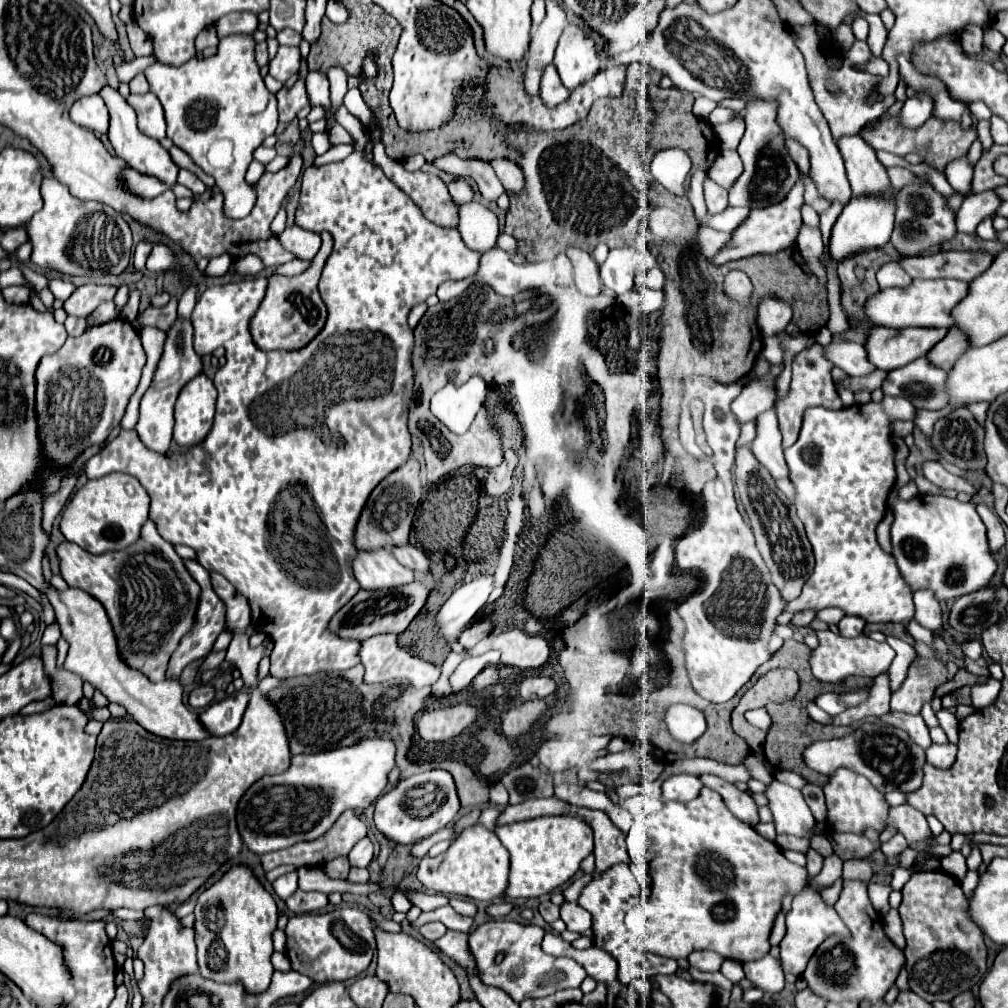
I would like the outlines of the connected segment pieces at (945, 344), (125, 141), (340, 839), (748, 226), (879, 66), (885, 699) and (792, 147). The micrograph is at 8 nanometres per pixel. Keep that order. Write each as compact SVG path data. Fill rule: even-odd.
M953 326L949 330L949 334L927 354L929 362L933 362L935 366L943 368L943 370L951 370L957 362L957 358L969 348L969 342L967 342L967 336L957 328Z
M105 86L105 88L101 90L101 96L103 96L103 100L105 100L107 108L109 108L109 114L111 114L109 140L111 140L111 144L113 144L115 154L117 154L119 158L123 158L123 160L129 164L129 168L133 168L133 170L137 170L137 172L141 172L141 174L145 174L145 176L153 176L153 178L157 178L159 182L163 182L163 184L167 184L167 186L173 188L173 184L177 182L177 172L179 172L179 168L173 164L173 160L169 160L169 152L167 152L157 140L153 140L153 138L149 138L149 136L145 136L145 134L139 132L135 110L127 104L127 100L125 100L117 90Z
M345 812L345 816L341 816L341 820L337 820L337 824L333 824L333 828L329 832L325 832L325 836L311 840L311 842L295 844L285 850L269 852L269 854L261 856L261 862L267 872L281 864L321 866L337 856L347 856L351 852L351 845L354 846L366 835L366 823L359 820L357 814ZM356 827L359 827L358 835L356 835Z
M799 178L783 202L767 206L767 208L751 210L749 218L733 232L733 240L723 250L719 250L717 256L713 256L713 264L719 266L719 264L725 264L725 262L731 262L737 258L747 258L747 256L755 256L755 254L775 254L779 250L791 248L797 240L799 228L803 226L803 220L801 220L803 190L805 190L803 178Z
M872 57L867 64L862 65L862 71L872 75L886 77L889 74L889 66L881 57Z
M881 674L875 678L875 684L869 690L869 696L865 702L861 702L857 708L845 710L841 716L833 718L835 726L851 726L853 722L861 722L865 718L881 718L889 714L889 678L887 674Z
M786 140L786 148L789 148L789 154L793 156L793 160L797 162L801 172L809 172L809 152L805 152L805 148L801 144L797 144L797 140Z

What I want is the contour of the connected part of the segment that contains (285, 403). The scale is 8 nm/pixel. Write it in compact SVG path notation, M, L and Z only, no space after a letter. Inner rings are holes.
M355 150L343 162L325 164L321 168L309 166L305 170L295 222L305 230L313 230L313 232L327 230L327 232L331 232L331 236L335 240L333 252L327 258L323 274L321 274L321 280L319 280L319 292L321 292L321 298L323 298L323 302L325 302L325 306L329 310L329 320L327 320L325 328L317 334L313 344L307 344L303 350L297 350L297 352L277 352L277 350L275 352L263 352L263 350L259 350L255 346L253 338L251 338L251 332L249 332L249 321L259 304L261 304L261 300L265 298L265 290L267 290L268 285L267 278L249 278L243 279L241 282L228 283L225 286L207 288L201 294L201 298L195 304L195 310L191 314L194 329L194 349L199 356L203 357L204 355L200 355L200 353L212 354L214 350L223 346L225 356L227 356L227 364L223 368L219 368L215 378L213 378L213 384L217 388L218 396L215 424L213 424L211 434L207 436L207 440L203 440L201 444L193 446L187 454L163 456L163 454L157 454L153 450L147 450L147 446L139 440L139 434L135 430L131 430L131 432L121 430L119 436L115 440L111 440L85 466L85 474L87 474L89 480L107 476L111 472L123 472L123 474L135 476L151 496L151 518L155 520L157 530L161 532L161 536L165 536L165 540L171 540L173 544L185 544L185 546L191 546L193 550L197 550L199 564L197 564L197 560L185 560L185 564L193 572L193 578L201 584L201 596L195 613L193 632L189 632L189 636L185 636L185 640L181 640L181 648L177 648L177 652L173 654L173 660L169 664L169 674L173 678L179 678L179 674L183 672L183 668L187 664L191 664L191 662L195 662L199 658L205 658L213 650L213 644L215 644L217 637L225 628L225 602L221 602L221 598L213 592L211 572L223 574L241 594L245 594L245 598L249 600L249 606L251 606L251 622L253 622L253 626L257 626L255 630L267 634L273 640L275 646L273 646L273 652L271 652L271 676L275 676L275 678L293 678L293 676L317 674L317 672L341 672L341 670L349 670L349 668L359 664L361 642L343 640L337 634L333 634L329 630L329 620L361 590L361 586L357 584L357 578L353 578L353 568L351 568L351 562L357 556L355 526L357 526L357 520L361 516L361 510L363 510L369 494L373 492L373 488L387 474L391 474L393 470L403 466L407 462L407 458L409 458L409 452L411 452L411 434L407 430L407 414L409 414L411 398L413 398L415 372L413 372L413 364L411 364L413 330L407 324L407 314L415 304L421 304L431 294L435 294L439 284L443 284L445 280L469 278L479 268L481 252L475 252L475 250L467 248L465 242L461 240L461 234L455 228L441 228L441 226L435 226L433 222L427 222L425 216L421 214L419 206L409 196L405 196L403 190L399 190L383 174L383 170L377 164L365 160L361 150Z

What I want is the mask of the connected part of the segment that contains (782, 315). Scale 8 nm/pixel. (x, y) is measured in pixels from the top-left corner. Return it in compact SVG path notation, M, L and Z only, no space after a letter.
M767 296L759 302L759 318L757 324L763 332L763 336L773 336L781 330L785 330L785 326L789 324L793 316L793 310L787 302L775 298L775 296Z

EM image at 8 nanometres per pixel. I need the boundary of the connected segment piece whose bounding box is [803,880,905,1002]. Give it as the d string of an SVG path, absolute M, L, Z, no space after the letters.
M845 880L835 910L841 916L843 924L847 926L849 936L839 934L829 936L809 960L803 978L807 980L813 992L825 996L829 1002L841 1002L841 1000L877 1002L895 984L895 978L905 964L903 950L899 950L885 934L883 918L875 914L871 900L867 896L865 882Z

